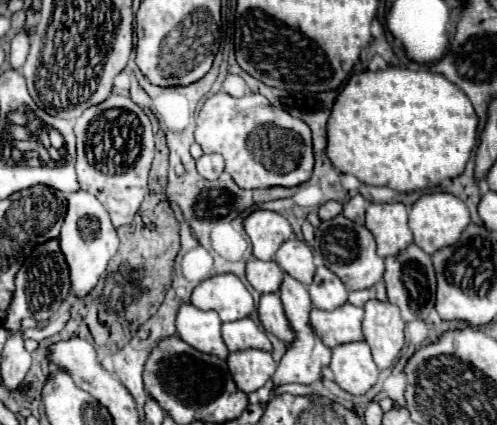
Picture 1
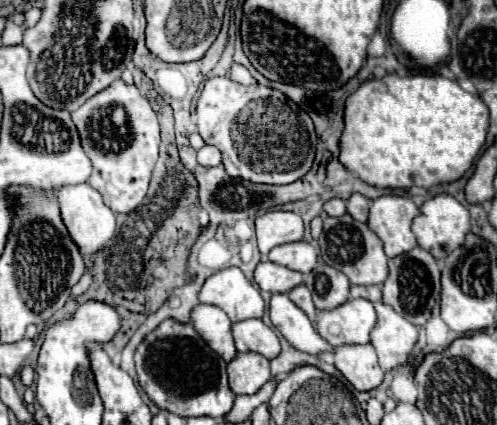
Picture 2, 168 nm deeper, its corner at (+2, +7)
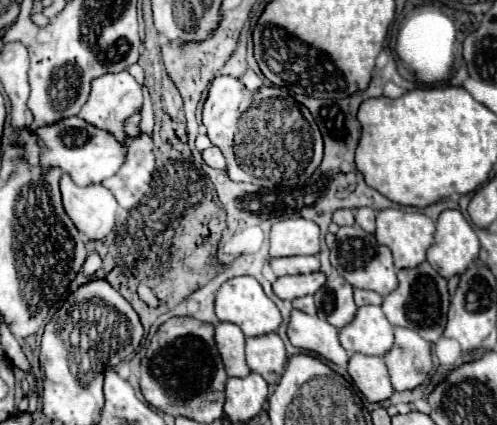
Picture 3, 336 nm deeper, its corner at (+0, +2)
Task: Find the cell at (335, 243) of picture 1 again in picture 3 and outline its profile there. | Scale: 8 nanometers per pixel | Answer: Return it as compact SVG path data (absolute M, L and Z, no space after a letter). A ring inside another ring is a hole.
M358 225L340 227L338 229L334 245L330 247L330 263L356 289L376 291L382 297L386 297L398 285L398 279L396 279L396 273L394 273L394 265L392 265L390 249L380 245L372 233L366 233Z

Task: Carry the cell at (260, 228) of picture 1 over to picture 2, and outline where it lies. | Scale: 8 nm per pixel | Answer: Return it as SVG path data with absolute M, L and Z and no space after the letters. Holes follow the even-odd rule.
M272 210L256 218L258 248L266 256L272 248L288 242L298 242L304 236L304 222L294 212Z

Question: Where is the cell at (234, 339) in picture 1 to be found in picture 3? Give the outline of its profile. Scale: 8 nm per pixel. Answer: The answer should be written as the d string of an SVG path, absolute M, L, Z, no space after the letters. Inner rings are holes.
M276 333L246 337L246 361L250 371L262 375L268 383L282 377L286 367L286 349Z

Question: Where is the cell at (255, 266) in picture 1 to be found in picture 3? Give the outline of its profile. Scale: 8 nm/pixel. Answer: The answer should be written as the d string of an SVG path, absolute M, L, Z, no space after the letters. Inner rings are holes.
M310 273L310 275L288 275L288 277L278 277L272 283L272 291L280 297L280 299L296 299L296 297L304 297L304 295L314 295L322 285L324 285L326 277L324 273Z

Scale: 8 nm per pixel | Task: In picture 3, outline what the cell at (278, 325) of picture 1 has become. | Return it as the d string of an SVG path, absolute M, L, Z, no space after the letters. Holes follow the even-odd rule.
M292 309L286 333L294 347L306 353L316 353L326 361L346 367L348 353L342 349L338 341L338 329L334 325L328 325L328 321Z

